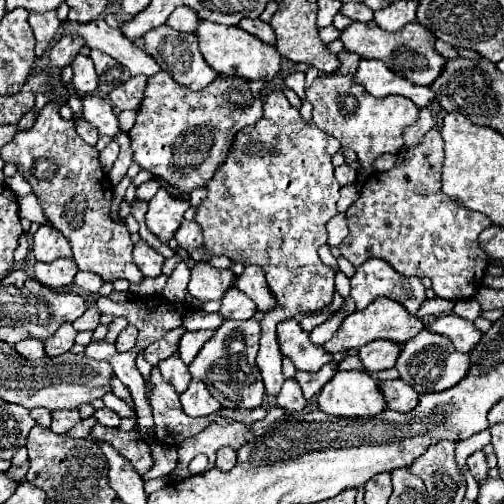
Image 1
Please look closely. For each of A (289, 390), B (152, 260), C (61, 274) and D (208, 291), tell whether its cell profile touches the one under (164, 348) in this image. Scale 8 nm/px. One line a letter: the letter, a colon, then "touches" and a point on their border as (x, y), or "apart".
A: apart
B: apart
C: apart
D: apart

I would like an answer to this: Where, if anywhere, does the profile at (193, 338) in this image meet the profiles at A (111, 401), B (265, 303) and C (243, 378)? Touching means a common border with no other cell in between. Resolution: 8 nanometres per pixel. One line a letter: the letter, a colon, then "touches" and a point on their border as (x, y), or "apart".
A: apart
B: apart
C: touches (200, 349)

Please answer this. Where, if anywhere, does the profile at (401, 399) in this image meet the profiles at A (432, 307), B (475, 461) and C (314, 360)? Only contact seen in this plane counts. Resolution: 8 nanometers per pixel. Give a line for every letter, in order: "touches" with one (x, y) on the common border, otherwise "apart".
A: apart
B: apart
C: apart

